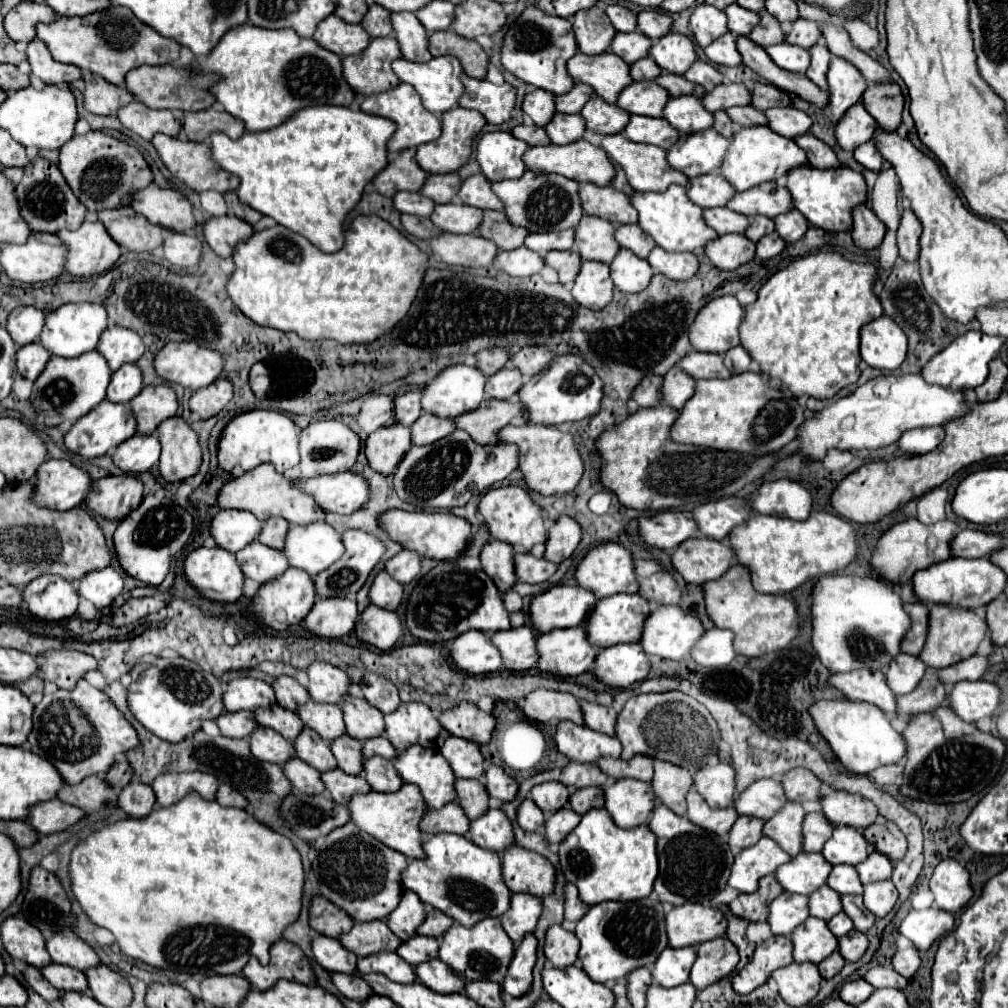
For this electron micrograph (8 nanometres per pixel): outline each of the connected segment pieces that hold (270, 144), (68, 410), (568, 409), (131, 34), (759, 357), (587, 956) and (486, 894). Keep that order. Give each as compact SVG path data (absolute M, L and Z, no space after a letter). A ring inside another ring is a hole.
M309 106L309 108L301 108L299 112L291 114L283 124L279 124L277 128L273 130L265 130L265 132L245 132L241 138L237 140L231 140L227 134L223 132L215 132L209 136L209 148L211 148L211 160L223 168L225 172L229 174L235 174L239 178L239 188L237 188L237 196L243 204L255 208L257 212L265 214L265 216L271 216L277 224L305 236L313 246L317 246L319 250L323 252L337 252L341 246L343 246L343 220L347 216L347 212L359 202L361 194L363 194L363 188L367 182L371 182L371 178L387 164L387 140L393 136L395 132L395 122L393 120L385 120L381 116L373 116L373 114L365 114L361 110L351 110L347 106Z
M93 350L89 354L81 354L77 358L59 358L51 356L49 364L41 372L41 376L35 380L35 400L33 406L39 410L43 416L43 422L47 426L57 426L63 420L79 420L85 416L89 410L93 410L99 402L105 400L107 386L111 382L111 370L105 358Z
M573 354L557 356L549 364L547 372L543 372L535 384L527 382L519 390L519 400L525 404L529 412L529 422L549 424L549 426L557 426L563 422L577 422L599 414L601 398L603 398L601 378L589 364L585 364L579 356Z
M111 4L105 10L97 10L81 18L55 16L55 22L37 24L35 30L37 38L43 40L49 48L53 60L79 66L81 70L89 70L117 86L123 84L123 78L129 70L139 68L143 64L175 64L179 60L181 48L175 40L161 36L151 26L145 26L133 12L117 4Z
M819 250L795 258L785 268L775 272L761 288L759 298L745 312L741 324L741 344L759 362L761 370L779 378L793 396L813 396L813 398L833 398L839 390L855 384L859 380L859 330L863 324L883 316L883 306L879 296L873 292L877 282L877 268L873 264L849 262L839 252Z
M651 898L633 902L601 902L591 906L589 912L577 922L575 936L581 942L579 962L593 982L605 984L625 978L633 968L651 968L657 954L661 954L661 950L667 946L663 906Z
M433 834L423 842L427 858L411 860L401 872L401 884L413 890L421 902L445 912L463 926L473 926L483 918L501 916L509 908L511 890L501 878L501 860L497 852L479 848L465 836L457 834Z

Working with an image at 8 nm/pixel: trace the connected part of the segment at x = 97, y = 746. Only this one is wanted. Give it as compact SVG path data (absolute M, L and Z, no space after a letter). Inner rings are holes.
M87 680L77 682L73 690L57 690L45 694L33 710L33 730L29 734L29 750L51 762L65 784L79 784L85 776L103 776L117 754L139 744L133 726L119 714L113 702ZM81 716L81 718L73 718Z

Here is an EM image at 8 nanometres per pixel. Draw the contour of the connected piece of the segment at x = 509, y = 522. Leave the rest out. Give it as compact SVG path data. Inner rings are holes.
M509 484L509 486L489 490L479 502L479 512L483 514L485 522L489 524L489 532L495 540L509 542L513 546L523 544L527 550L531 550L533 544L547 542L547 538L549 538L545 520L541 516L541 506L535 504L533 498L529 496L529 492L517 484Z

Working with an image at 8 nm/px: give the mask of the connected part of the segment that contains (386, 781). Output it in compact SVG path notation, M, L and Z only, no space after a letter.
M381 756L365 758L363 772L365 772L365 780L369 782L371 790L375 790L375 792L397 792L403 784L403 780L399 778L391 760L385 760Z

